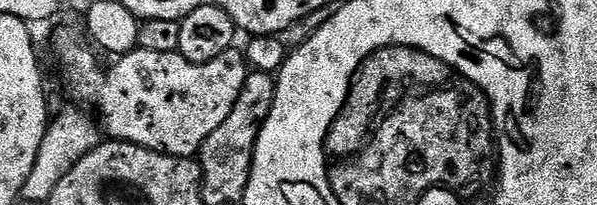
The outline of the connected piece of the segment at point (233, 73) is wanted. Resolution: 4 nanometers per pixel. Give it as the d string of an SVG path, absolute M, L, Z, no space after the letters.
M61 26L53 34L53 54L61 65L61 78L69 85L70 96L77 102L86 102L87 105L101 110L99 122L110 139L134 142L137 146L176 158L200 155L201 146L207 136L211 136L211 132L215 132L215 128L219 128L223 120L231 116L231 108L235 108L251 73L246 55L237 48L223 52L223 56L203 64L187 60L180 52L151 52L138 48L129 54L120 55L114 61L117 63L105 74L104 68L93 55L94 47L82 31L81 34L69 26Z

